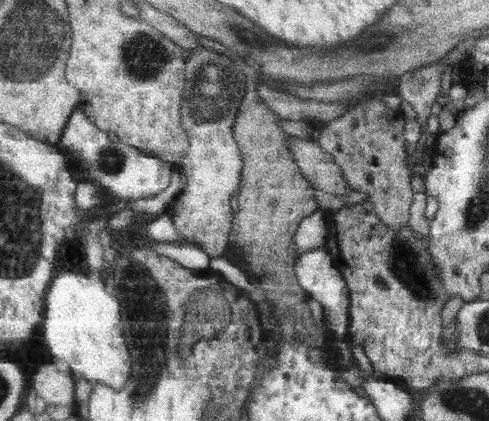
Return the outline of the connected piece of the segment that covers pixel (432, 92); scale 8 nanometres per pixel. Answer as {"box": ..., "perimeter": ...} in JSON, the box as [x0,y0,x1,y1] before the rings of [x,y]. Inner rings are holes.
{"box":[399,61,449,127],"perimeter":[[[442,61],[400,76],[399,95],[411,104],[421,127],[426,127],[426,122],[432,114],[432,106],[435,106],[436,100],[442,95],[444,73],[449,73],[449,69]]]}

